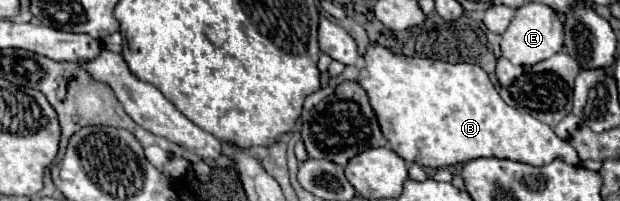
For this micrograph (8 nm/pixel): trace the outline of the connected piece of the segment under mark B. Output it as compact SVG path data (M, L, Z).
M378 44L368 48L364 64L368 78L360 84L368 92L390 148L406 162L448 168L476 158L506 158L544 166L560 158L566 164L580 164L576 150L558 138L548 124L504 104L480 66L406 58Z

